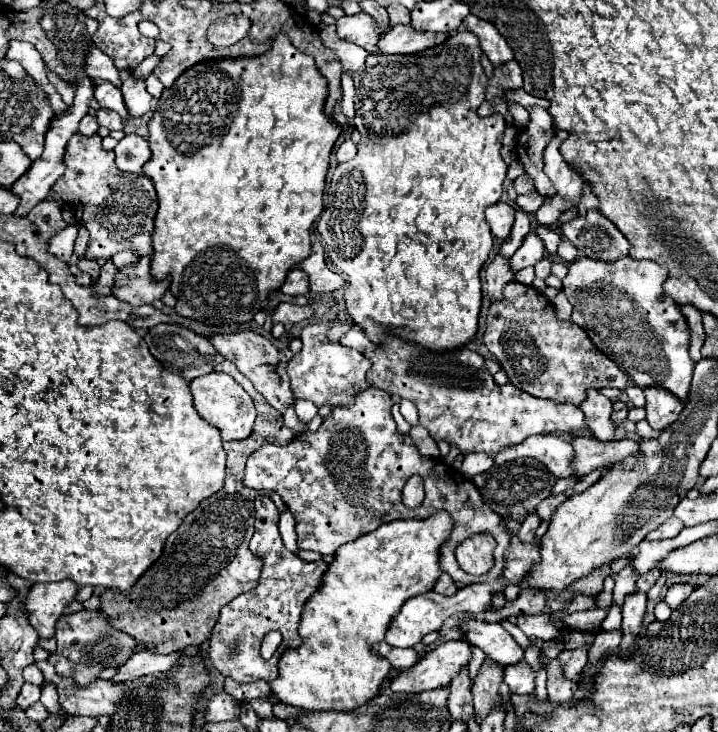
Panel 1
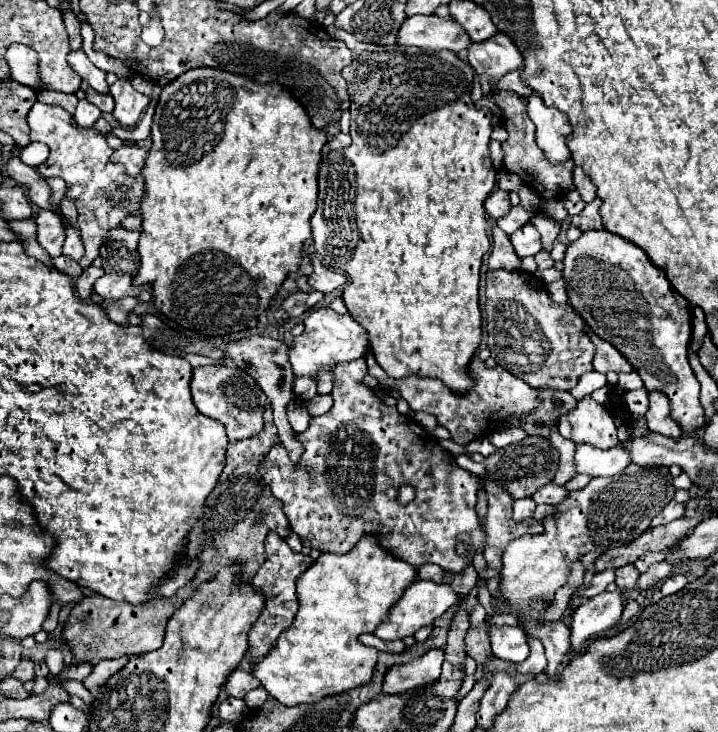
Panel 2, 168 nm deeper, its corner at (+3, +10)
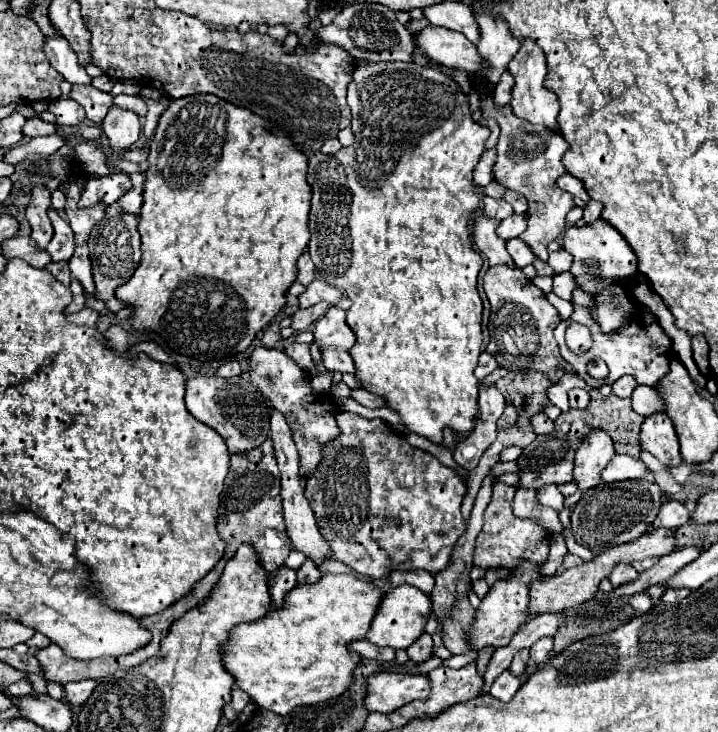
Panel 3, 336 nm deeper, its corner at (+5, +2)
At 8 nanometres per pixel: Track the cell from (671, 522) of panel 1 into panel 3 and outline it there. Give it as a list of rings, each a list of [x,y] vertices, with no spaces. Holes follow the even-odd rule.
[[[668,499],[668,501],[662,503],[660,513],[656,515],[656,521],[652,523],[652,527],[656,527],[656,529],[658,529],[658,527],[678,529],[680,525],[688,523],[688,517],[690,517],[690,513],[688,513],[688,509],[686,509],[680,501]]]

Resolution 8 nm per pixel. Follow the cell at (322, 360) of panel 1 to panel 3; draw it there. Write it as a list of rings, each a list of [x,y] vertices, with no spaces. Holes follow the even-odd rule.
[[[330,307],[314,325],[314,341],[320,347],[340,347],[352,349],[356,337],[346,325],[346,311],[340,307]]]

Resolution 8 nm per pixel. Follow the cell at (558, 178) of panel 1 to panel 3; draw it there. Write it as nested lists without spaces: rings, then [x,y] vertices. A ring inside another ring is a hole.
[[[524,39],[522,45],[520,45],[520,51],[508,63],[508,71],[516,79],[516,85],[512,89],[512,101],[510,101],[514,113],[518,117],[524,117],[530,123],[542,123],[546,127],[558,129],[558,121],[556,121],[558,107],[560,107],[558,105],[558,97],[552,91],[544,89],[544,85],[542,85],[544,79],[546,79],[546,73],[548,73],[548,69],[546,69],[546,57],[544,57],[542,49],[534,41]]]

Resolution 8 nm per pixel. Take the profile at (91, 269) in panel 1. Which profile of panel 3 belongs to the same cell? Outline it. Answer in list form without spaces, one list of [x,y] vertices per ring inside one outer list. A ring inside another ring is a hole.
[[[50,209],[48,211],[48,217],[52,221],[52,227],[54,227],[54,237],[52,241],[48,243],[46,251],[50,253],[52,261],[68,261],[74,253],[74,237],[72,237],[72,229],[68,225],[68,221],[60,219],[60,215]]]

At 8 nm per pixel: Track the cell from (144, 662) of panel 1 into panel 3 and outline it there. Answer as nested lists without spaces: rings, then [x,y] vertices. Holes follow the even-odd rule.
[[[90,679],[64,685],[64,691],[66,691],[66,699],[68,699],[68,703],[74,705],[74,707],[76,707],[76,705],[82,705],[82,703],[90,697],[90,693],[92,693],[94,687],[96,687],[96,681],[90,681]]]

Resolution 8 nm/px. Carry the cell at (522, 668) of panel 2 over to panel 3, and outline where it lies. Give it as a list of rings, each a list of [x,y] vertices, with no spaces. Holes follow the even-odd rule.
[[[542,637],[530,647],[530,661],[528,661],[530,671],[538,669],[540,663],[546,663],[550,655],[552,655],[552,637]]]

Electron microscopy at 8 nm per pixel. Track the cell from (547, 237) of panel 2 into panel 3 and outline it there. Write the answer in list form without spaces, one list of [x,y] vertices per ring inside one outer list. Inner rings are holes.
[[[496,107],[490,113],[502,133],[498,137],[498,159],[496,165],[492,169],[494,181],[500,183],[506,189],[514,189],[518,193],[522,193],[528,202],[526,211],[528,224],[527,229],[520,235],[520,239],[524,243],[528,243],[528,247],[532,249],[532,253],[536,257],[540,257],[542,261],[548,261],[548,243],[554,241],[566,227],[566,213],[574,207],[572,195],[558,189],[556,179],[560,175],[566,173],[564,165],[562,165],[562,155],[568,151],[568,143],[564,141],[564,137],[560,133],[552,133],[552,129],[540,129],[540,125],[528,125],[528,121],[520,121],[520,117],[516,117],[512,113],[512,107]],[[536,135],[538,143],[530,143],[528,137]]]

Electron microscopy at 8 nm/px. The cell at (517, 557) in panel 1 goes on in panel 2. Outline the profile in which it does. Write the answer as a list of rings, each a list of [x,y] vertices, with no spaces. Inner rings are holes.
[[[486,483],[488,493],[488,513],[484,521],[484,531],[488,535],[488,545],[484,549],[484,559],[490,569],[502,567],[502,553],[506,545],[526,533],[542,533],[542,523],[536,519],[526,519],[520,523],[512,518],[512,501],[506,489]]]

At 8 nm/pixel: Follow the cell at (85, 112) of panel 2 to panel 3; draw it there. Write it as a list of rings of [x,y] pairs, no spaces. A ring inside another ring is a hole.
[[[72,99],[50,101],[48,111],[56,115],[56,125],[58,127],[74,127],[74,125],[80,125],[86,119],[84,109]]]

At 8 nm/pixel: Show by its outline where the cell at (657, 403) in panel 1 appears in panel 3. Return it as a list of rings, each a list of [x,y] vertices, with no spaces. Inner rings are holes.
[[[652,415],[646,417],[640,427],[640,447],[642,451],[652,453],[658,461],[676,467],[682,463],[680,443],[676,437],[676,429],[668,415]]]

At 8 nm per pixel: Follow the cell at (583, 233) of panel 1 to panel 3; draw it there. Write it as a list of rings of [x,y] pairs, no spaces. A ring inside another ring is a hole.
[[[588,199],[588,201],[586,201],[586,207],[584,207],[584,221],[586,221],[586,223],[592,223],[592,221],[596,221],[596,219],[600,217],[600,213],[602,213],[600,201]]]

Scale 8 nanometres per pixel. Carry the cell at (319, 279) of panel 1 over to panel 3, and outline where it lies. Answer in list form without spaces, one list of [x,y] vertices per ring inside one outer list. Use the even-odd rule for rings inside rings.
[[[316,279],[316,281],[312,281],[312,283],[308,285],[308,289],[300,295],[300,309],[312,307],[312,305],[316,305],[316,303],[320,303],[320,301],[326,301],[328,305],[336,305],[336,303],[340,301],[340,297],[342,297],[342,293],[340,293],[336,287],[332,287],[332,285],[328,285],[328,283]]]

